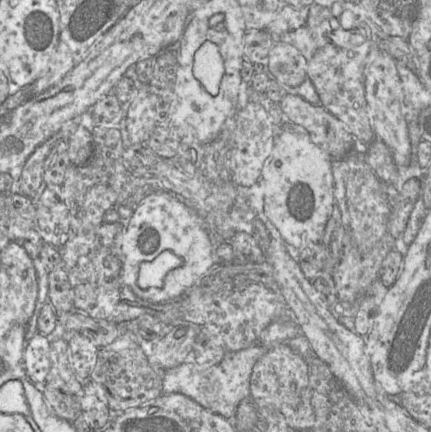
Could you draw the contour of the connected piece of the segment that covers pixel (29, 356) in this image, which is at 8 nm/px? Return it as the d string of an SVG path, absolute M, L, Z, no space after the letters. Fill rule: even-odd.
M36 333L24 349L24 369L34 384L43 384L51 368L51 343Z

